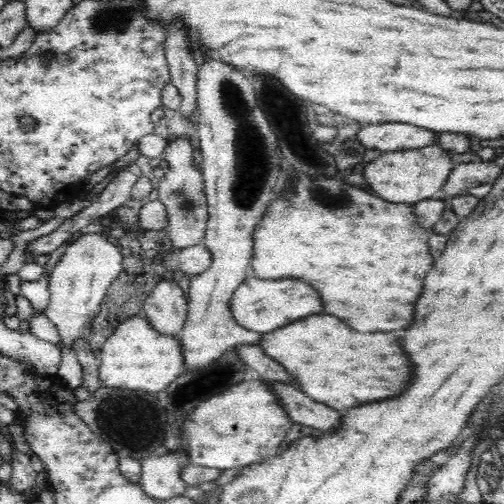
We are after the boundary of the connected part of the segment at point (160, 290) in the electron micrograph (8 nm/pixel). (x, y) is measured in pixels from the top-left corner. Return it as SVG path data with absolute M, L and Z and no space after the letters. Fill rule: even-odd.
M162 280L144 301L144 316L160 334L178 336L187 319L187 302L174 280Z

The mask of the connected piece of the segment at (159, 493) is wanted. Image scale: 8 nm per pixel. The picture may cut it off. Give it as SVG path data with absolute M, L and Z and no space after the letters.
M166 452L164 455L141 460L142 475L140 487L148 497L156 500L167 500L182 495L186 490L186 481L180 479L184 468L178 462L180 453Z

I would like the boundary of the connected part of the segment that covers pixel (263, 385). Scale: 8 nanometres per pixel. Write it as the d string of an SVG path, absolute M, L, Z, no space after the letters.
M251 374L240 384L206 398L206 402L200 402L187 417L184 417L181 424L182 438L186 442L185 452L187 452L190 464L225 471L246 467L246 464L252 464L264 458L272 458L278 446L282 444L286 432L292 426L292 419L282 408L279 399L269 388L269 381Z

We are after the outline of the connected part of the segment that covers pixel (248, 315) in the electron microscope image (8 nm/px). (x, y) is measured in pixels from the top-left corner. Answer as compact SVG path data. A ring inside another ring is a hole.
M248 278L232 293L230 310L233 317L245 329L254 332L272 332L280 328L280 324L288 324L292 320L300 320L310 314L322 312L322 302L318 292L300 280L264 280L264 278ZM288 288L288 294L286 294Z

